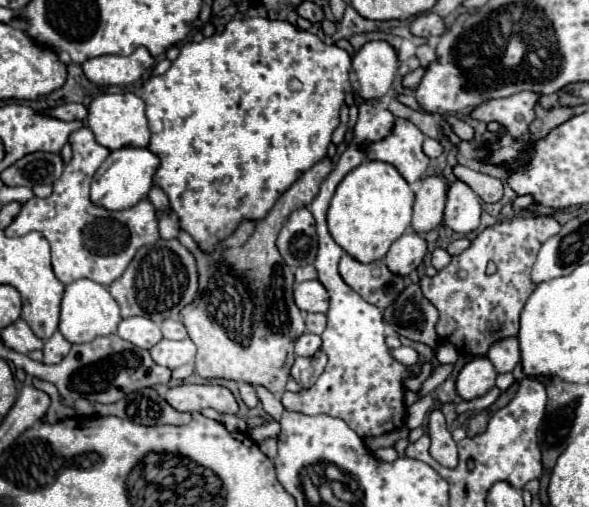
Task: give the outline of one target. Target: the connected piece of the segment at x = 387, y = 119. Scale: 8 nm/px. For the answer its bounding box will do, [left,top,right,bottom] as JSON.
[282,103,412,437]

